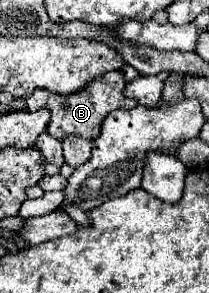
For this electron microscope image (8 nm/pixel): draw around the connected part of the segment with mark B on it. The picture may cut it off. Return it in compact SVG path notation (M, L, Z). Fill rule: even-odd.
M108 71L102 77L94 79L90 85L86 85L84 91L70 93L70 95L58 95L50 93L46 89L34 89L34 93L26 99L28 109L36 111L42 107L48 107L52 113L52 119L46 127L46 133L50 133L56 139L62 139L64 135L80 135L84 139L94 139L100 133L100 125L104 117L114 111L114 109L134 109L138 105L136 99L124 97L124 87L126 87L126 77L124 71Z

